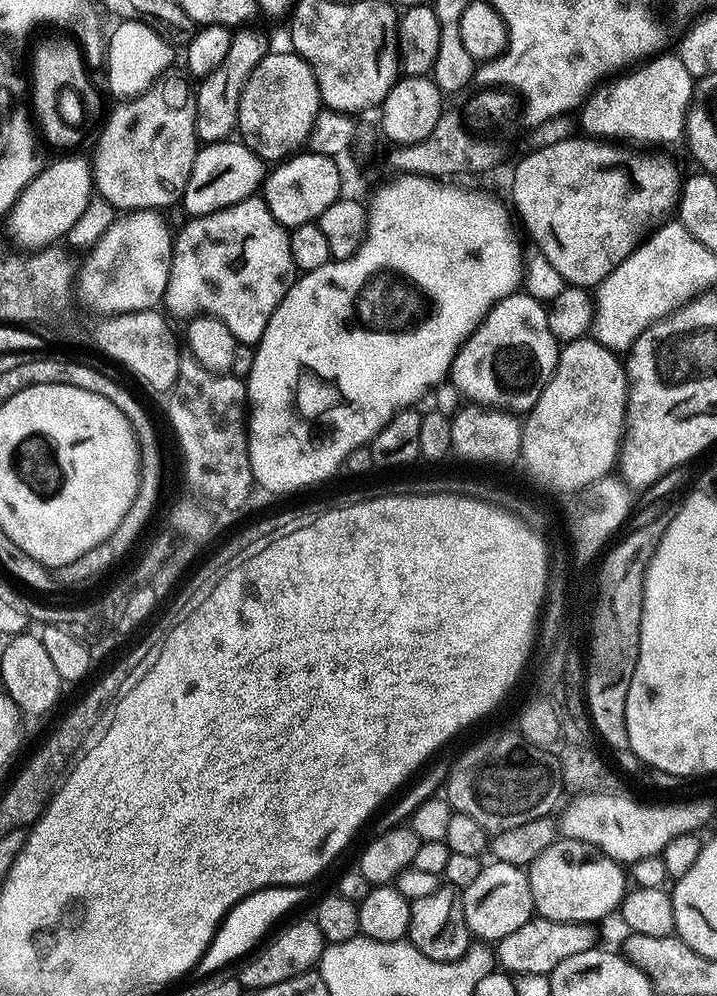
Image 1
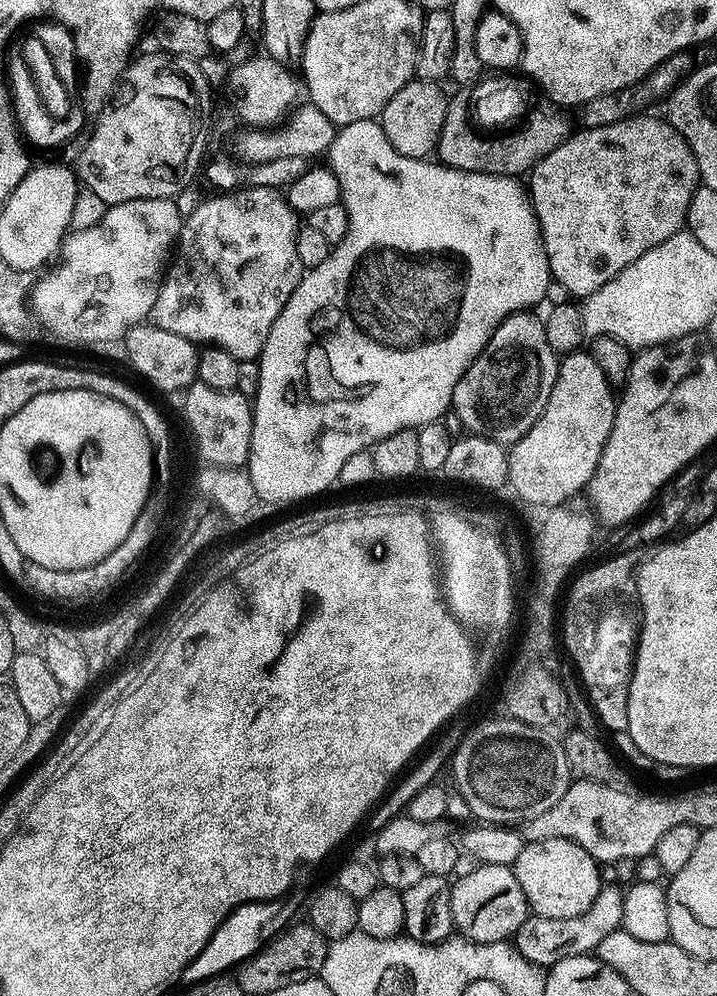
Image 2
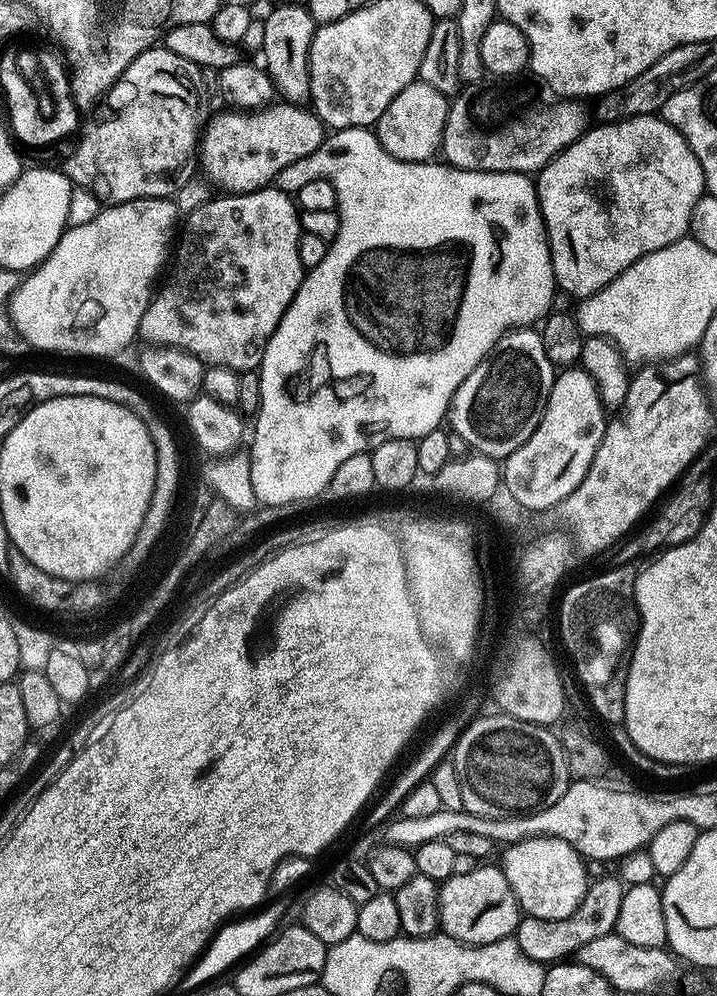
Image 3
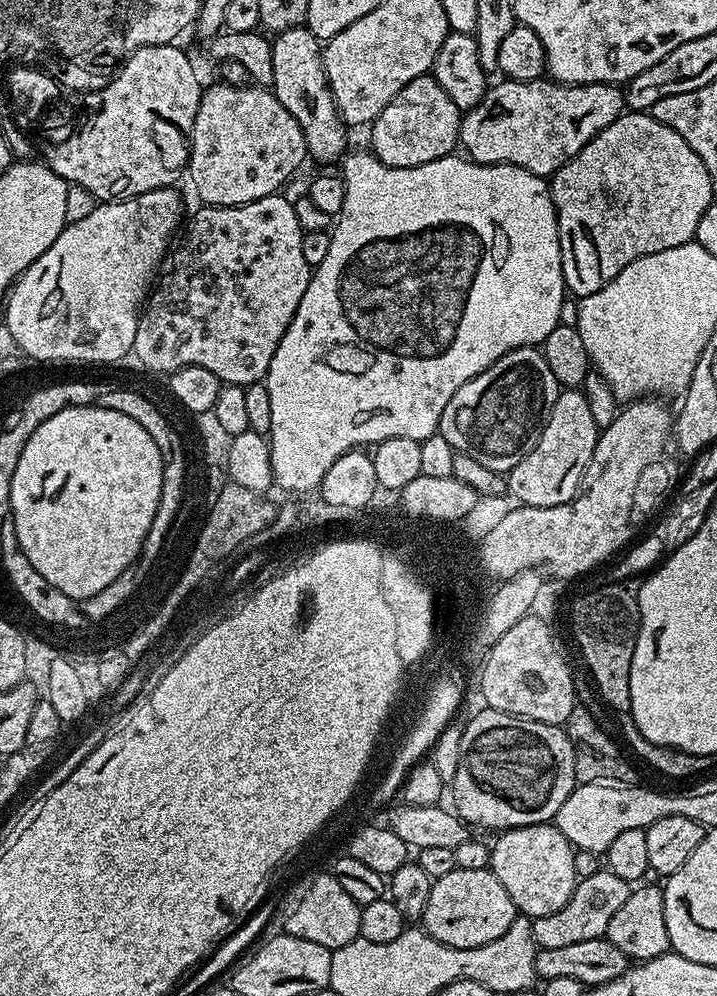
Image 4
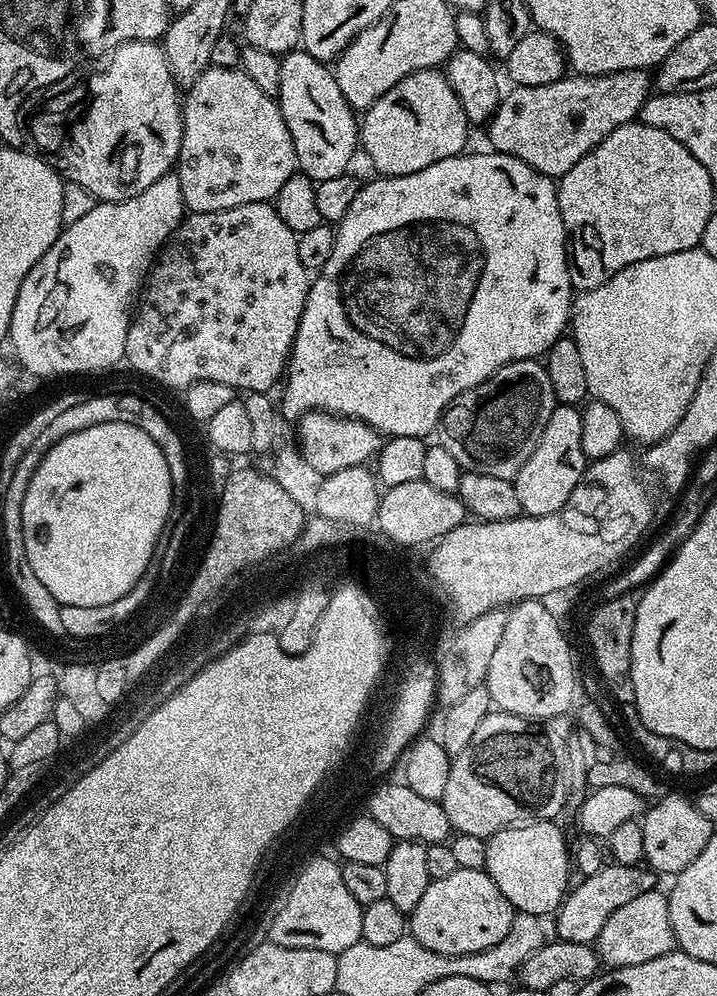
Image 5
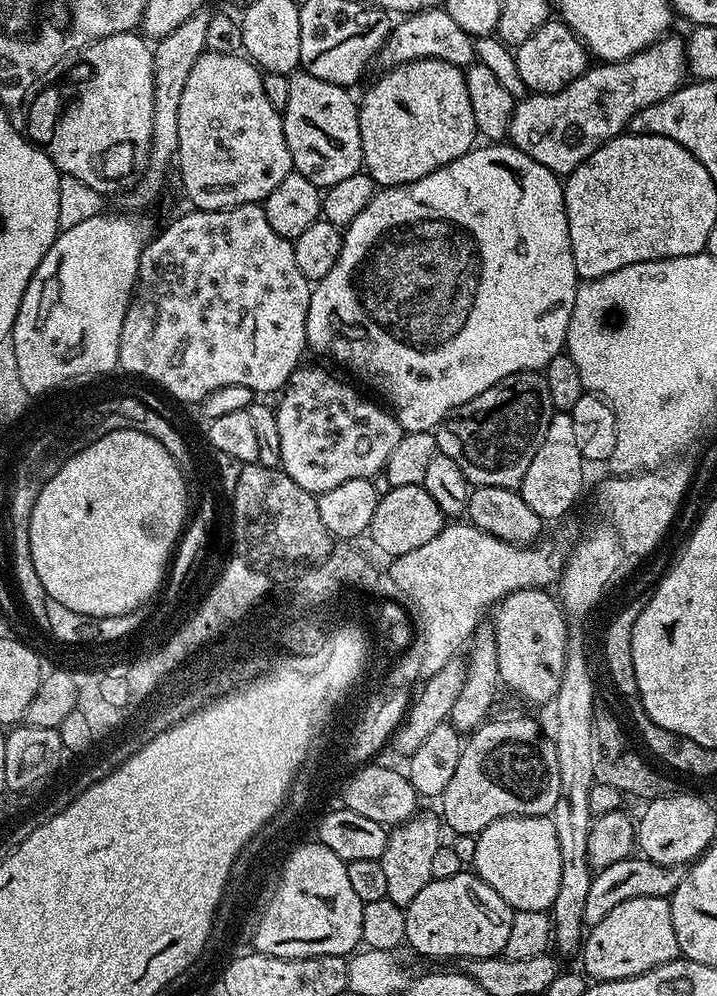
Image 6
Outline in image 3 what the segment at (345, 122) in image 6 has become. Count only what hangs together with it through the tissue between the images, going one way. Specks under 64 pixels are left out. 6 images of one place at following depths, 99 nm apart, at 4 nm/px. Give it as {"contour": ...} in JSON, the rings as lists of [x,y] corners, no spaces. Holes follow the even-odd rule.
{"contour":[[[303,3],[284,4],[276,8],[264,20],[264,33],[260,36],[260,44],[264,47],[263,67],[272,80],[273,89],[280,92],[289,104],[307,105],[310,100],[310,74],[308,59],[310,46],[317,30],[315,18],[308,12]]]}

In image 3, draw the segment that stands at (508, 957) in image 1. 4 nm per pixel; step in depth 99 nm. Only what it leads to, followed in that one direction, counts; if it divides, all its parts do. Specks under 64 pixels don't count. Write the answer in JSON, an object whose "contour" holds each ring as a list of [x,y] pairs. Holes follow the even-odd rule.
{"contour":[[[615,875],[612,876],[604,876],[601,880],[593,879],[578,910],[574,910],[570,918],[543,920],[524,916],[514,933],[518,946],[522,946],[522,954],[539,964],[551,966],[573,957],[577,950],[586,946],[586,942],[594,942],[594,938],[602,938],[613,932],[618,922],[618,909],[622,907],[625,885]]]}

